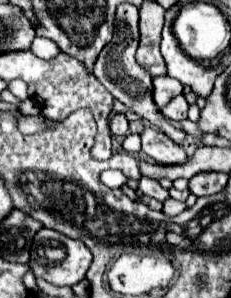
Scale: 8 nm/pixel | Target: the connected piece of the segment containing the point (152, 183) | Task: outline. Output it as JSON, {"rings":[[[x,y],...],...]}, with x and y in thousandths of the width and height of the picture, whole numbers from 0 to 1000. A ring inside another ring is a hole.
{"rings":[[[615,597],[606,604],[606,638],[615,638],[615,651],[632,651],[632,658],[658,658],[658,664],[675,664],[675,671],[693,671],[693,678],[710,678],[719,664],[727,664],[727,638],[710,638],[667,597]]]}

